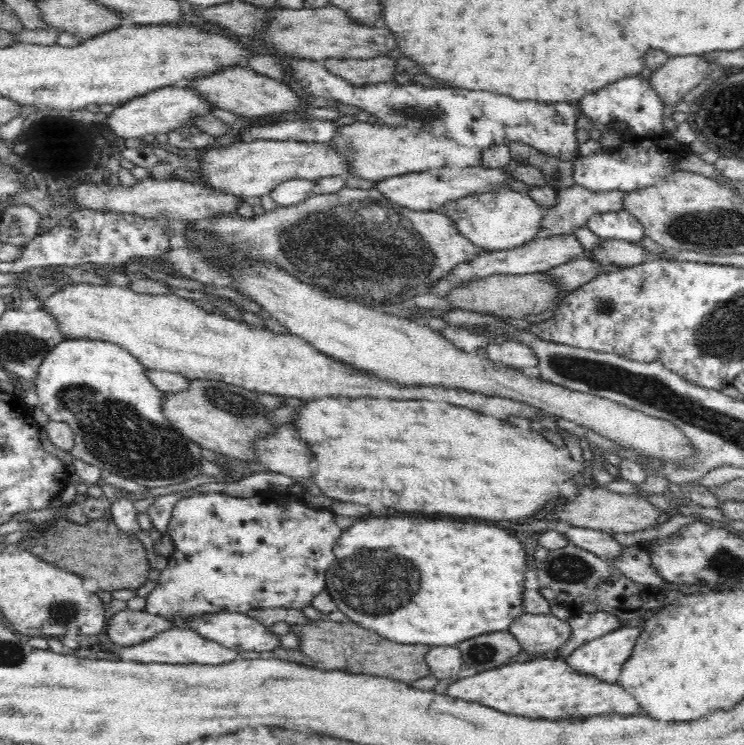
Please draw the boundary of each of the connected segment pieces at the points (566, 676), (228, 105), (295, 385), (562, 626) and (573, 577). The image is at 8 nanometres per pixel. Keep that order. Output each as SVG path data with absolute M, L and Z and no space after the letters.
M550 656L532 661L512 662L500 668L484 672L468 672L463 678L451 684L446 696L458 698L485 708L492 708L504 715L520 716L528 719L561 721L576 720L598 714L638 714L634 699L625 694L616 684L605 684L600 680L581 676L572 671L564 659Z
M244 63L232 64L224 66L224 68L216 68L216 72L206 72L206 74L198 74L192 78L184 78L182 81L174 82L173 86L192 89L198 93L200 99L204 99L208 103L208 106L228 110L236 116L245 116L246 118L298 110L301 101L301 98L296 96L288 85L255 73Z
M66 281L64 286L46 298L40 300L42 311L50 315L60 332L63 342L66 340L90 340L91 342L104 342L114 344L137 358L146 368L155 371L179 372L188 378L221 382L234 385L260 394L276 394L283 397L304 398L304 400L318 400L318 398L360 398L360 396L374 396L374 398L392 398L392 400L446 400L456 406L478 410L486 416L504 418L508 414L530 418L535 415L544 415L540 410L516 401L502 399L494 396L484 396L478 393L457 391L444 388L414 388L402 390L394 384L384 384L376 378L360 376L358 372L358 390L356 390L356 370L342 365L340 361L316 351L308 342L298 336L275 335L270 331L250 326L246 322L235 321L228 316L208 313L194 305L190 299L166 294L138 294L130 287L110 284L74 284Z
M530 613L520 616L516 622L512 623L509 631L514 634L528 653L543 654L562 650L573 635L573 628L569 621L562 621L555 615L533 615Z
M568 545L550 551L546 562L538 562L536 572L541 595L552 605L569 609L574 616L598 611L613 612L621 618L624 626L642 628L644 621L654 612L668 606L666 591L632 580L615 565L615 561L604 560L580 547Z

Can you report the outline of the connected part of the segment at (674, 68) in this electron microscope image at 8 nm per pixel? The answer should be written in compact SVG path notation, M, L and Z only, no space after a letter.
M696 55L669 57L666 64L648 78L648 87L660 99L662 108L676 107L711 68L710 64Z

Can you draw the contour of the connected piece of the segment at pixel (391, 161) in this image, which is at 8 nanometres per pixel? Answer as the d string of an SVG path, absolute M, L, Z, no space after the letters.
M355 122L336 126L334 136L328 143L346 165L345 176L358 177L370 183L380 182L393 176L426 172L439 168L468 168L481 164L481 151L460 146L446 139L436 139L424 132L410 132L406 129L388 129L376 123Z

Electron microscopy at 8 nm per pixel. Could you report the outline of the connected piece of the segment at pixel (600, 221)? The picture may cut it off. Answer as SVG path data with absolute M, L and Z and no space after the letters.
M623 209L592 216L588 229L600 239L626 240L632 243L646 238L644 226L630 212Z

